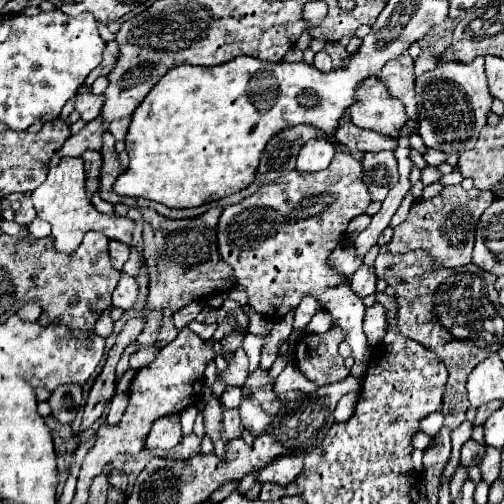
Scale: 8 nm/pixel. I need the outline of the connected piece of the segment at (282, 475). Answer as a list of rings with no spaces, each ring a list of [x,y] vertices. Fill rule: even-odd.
[[[288,455],[286,459],[276,459],[276,463],[272,463],[272,467],[264,467],[264,471],[258,471],[256,475],[262,483],[270,481],[270,483],[278,483],[278,485],[288,485],[288,483],[296,481],[296,477],[302,471],[304,471],[302,457]]]

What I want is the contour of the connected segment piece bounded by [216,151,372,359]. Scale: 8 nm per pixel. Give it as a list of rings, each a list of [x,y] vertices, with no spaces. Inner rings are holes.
[[[338,151],[328,169],[318,173],[290,171],[248,199],[226,207],[216,233],[220,259],[234,269],[236,281],[248,293],[248,305],[266,319],[282,319],[306,295],[312,295],[334,317],[334,325],[346,331],[352,357],[362,359],[366,355],[362,331],[366,307],[350,291],[350,279],[330,265],[330,253],[342,241],[348,223],[362,215],[370,203],[360,161]]]

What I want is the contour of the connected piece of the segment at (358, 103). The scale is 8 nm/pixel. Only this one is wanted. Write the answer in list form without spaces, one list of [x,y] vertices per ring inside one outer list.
[[[374,77],[364,79],[356,87],[356,95],[348,107],[348,113],[356,127],[370,129],[392,139],[398,139],[400,129],[408,121],[404,105],[394,99],[388,89]]]

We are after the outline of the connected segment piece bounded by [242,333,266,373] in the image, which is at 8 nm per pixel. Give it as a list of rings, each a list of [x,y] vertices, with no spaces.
[[[246,335],[244,337],[244,343],[242,343],[242,347],[246,349],[246,355],[250,357],[250,367],[248,367],[248,371],[252,373],[252,371],[256,371],[258,369],[258,365],[260,365],[260,353],[262,353],[262,347],[266,345],[266,337],[264,335]]]

